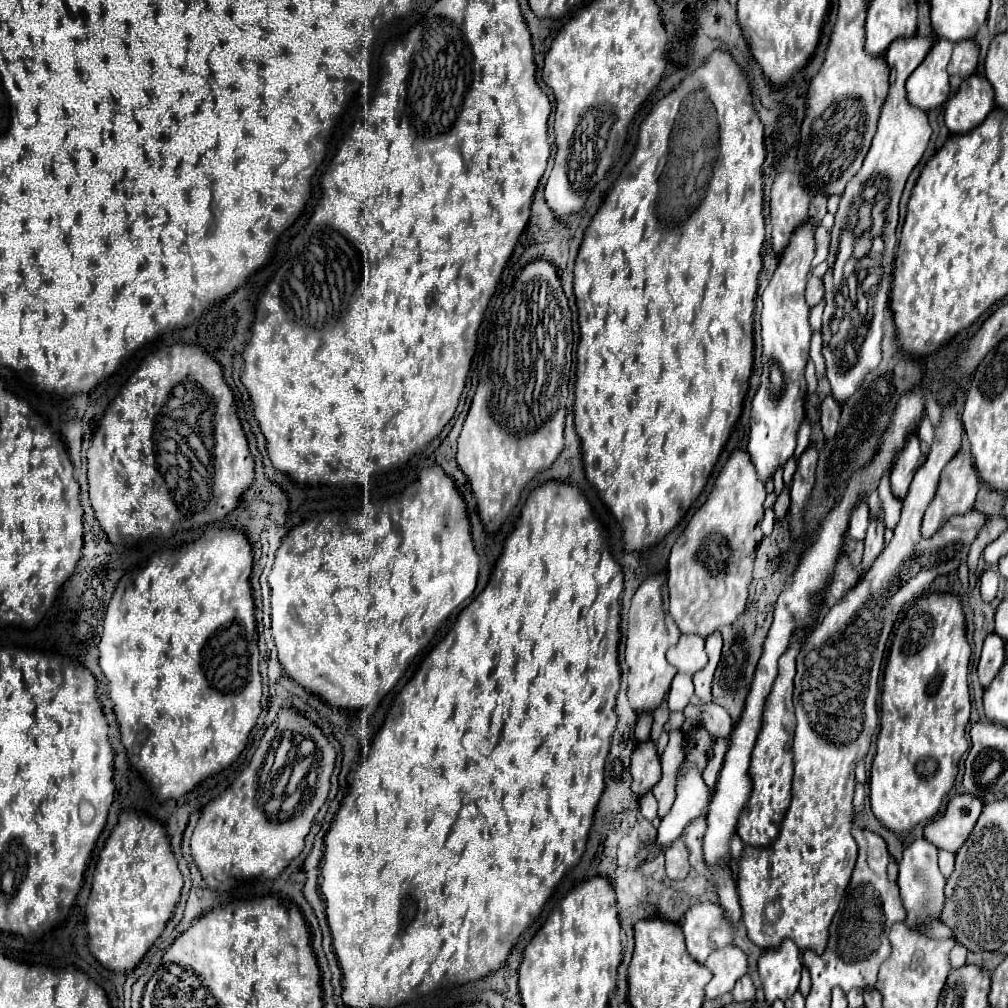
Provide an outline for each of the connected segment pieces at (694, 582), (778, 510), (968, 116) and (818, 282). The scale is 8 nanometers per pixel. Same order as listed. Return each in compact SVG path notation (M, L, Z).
M736 449L722 467L708 501L690 519L670 553L670 615L682 633L708 637L722 625L734 623L746 611L754 557L762 541L760 521L766 495L764 481L756 475L750 455Z
M784 489L782 491L782 495L776 499L776 505L774 505L774 513L776 513L776 519L780 521L780 519L784 519L786 517L786 513L788 513L788 509L790 509L790 491L788 489Z
M972 75L946 103L946 125L952 133L968 133L994 109L994 89L986 77Z
M810 277L808 279L808 287L806 287L806 303L810 305L810 307L814 307L814 305L818 305L820 301L824 299L824 281L822 281L822 277Z

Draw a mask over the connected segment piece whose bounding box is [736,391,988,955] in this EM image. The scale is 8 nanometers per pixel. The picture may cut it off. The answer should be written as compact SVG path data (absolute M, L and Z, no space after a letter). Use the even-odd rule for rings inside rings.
M960 391L958 397L956 397L956 403L954 403L952 407L942 409L942 423L934 429L936 439L934 439L934 443L932 443L932 447L930 447L928 461L916 471L914 481L912 481L912 487L910 487L910 493L908 493L908 497L902 501L902 503L904 503L904 507L902 507L902 517L900 517L900 521L898 521L898 525L896 525L896 529L894 529L894 539L892 539L892 543L886 545L886 549L884 549L882 555L876 559L874 567L862 577L862 581L860 581L854 589L850 589L840 603L836 603L834 607L828 609L828 613L820 619L820 623L814 627L814 631L806 637L806 641L804 641L804 645L802 645L802 649L800 649L800 653L798 653L798 657L796 657L796 677L794 677L796 735L794 735L794 747L792 747L792 751L794 751L792 803L790 803L790 807L788 807L788 811L786 811L786 815L784 815L784 821L782 821L782 827L780 827L780 835L778 835L778 839L776 839L770 847L758 847L758 849L754 849L754 847L744 847L744 857L742 857L742 861L740 861L740 871L738 871L738 881L736 881L738 899L740 899L740 905L742 905L742 921L744 921L746 929L748 929L748 939L750 939L754 945L762 947L762 949L780 947L784 939L794 939L794 943L796 943L802 951L804 951L804 949L812 949L812 951L816 951L818 955L824 953L824 949L826 949L826 945L828 945L828 927L830 927L830 921L832 921L832 917L834 917L834 913L836 913L836 909L838 909L838 905L840 905L840 899L842 899L842 895L844 895L848 883L850 883L850 875L852 875L852 869L854 869L854 859L856 859L856 855L858 855L858 845L854 843L854 837L850 835L852 821L854 821L854 817L852 817L852 811L854 811L854 809L852 809L852 797L848 797L848 785L850 785L852 779L854 779L854 765L856 765L856 761L858 761L858 757L860 757L860 743L868 743L868 747L870 747L872 735L876 733L876 727L878 727L878 707L876 707L876 701L878 701L878 693L880 693L880 671L882 671L882 661L884 661L884 653L886 653L886 643L888 643L888 639L890 639L890 633L892 633L892 629L894 629L894 623L896 623L898 613L900 613L900 609L904 607L904 603L908 603L910 599L922 597L922 593L930 589L930 585L934 583L934 579L936 579L938 575L946 575L946 573L956 571L958 565L960 565L960 561L966 561L966 559L968 559L970 545L976 541L980 529L986 525L988 515L986 515L984 511L972 509L972 511L968 511L968 513L964 513L964 515L954 515L932 539L922 539L922 535L920 535L920 523L922 523L924 511L926 511L926 507L930 505L930 499L934 497L934 491L936 491L936 487L938 487L940 471L944 469L944 465L946 465L946 463L958 453L958 449L960 449L960 439L962 439L962 431L964 431L964 429L962 429L962 419L958 417L958 413L960 413L962 403L964 403L964 395L962 395L962 391Z

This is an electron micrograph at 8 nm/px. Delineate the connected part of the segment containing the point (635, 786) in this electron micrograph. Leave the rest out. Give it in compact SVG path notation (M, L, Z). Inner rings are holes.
M652 741L640 743L632 755L632 791L642 797L646 791L652 791L652 787L660 781L660 759L656 753L656 745Z

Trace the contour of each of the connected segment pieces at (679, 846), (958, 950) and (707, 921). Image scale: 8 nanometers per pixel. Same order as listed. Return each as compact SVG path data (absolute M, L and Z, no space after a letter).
M676 839L666 851L666 873L670 879L686 879L690 873L690 851L682 839Z
M956 945L954 951L952 951L952 969L964 967L966 965L966 955L968 955L968 949L964 945Z
M702 901L690 907L680 927L686 937L688 953L698 963L704 963L712 951L732 943L732 927L714 901Z

